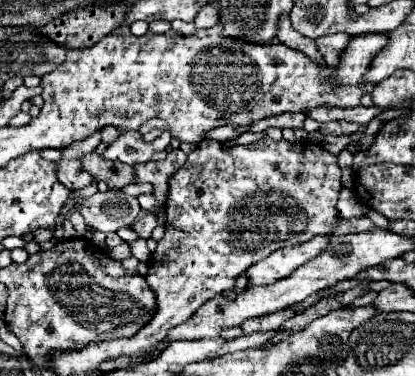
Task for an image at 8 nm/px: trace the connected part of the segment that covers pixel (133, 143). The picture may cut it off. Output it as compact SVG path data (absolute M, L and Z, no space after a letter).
M122 132L118 136L118 140L112 142L104 150L102 158L122 162L122 164L128 164L128 166L144 164L144 162L150 162L154 152L166 150L168 144L170 144L170 138L172 138L170 132L162 132L162 136L158 136L154 142L144 142L138 132Z

